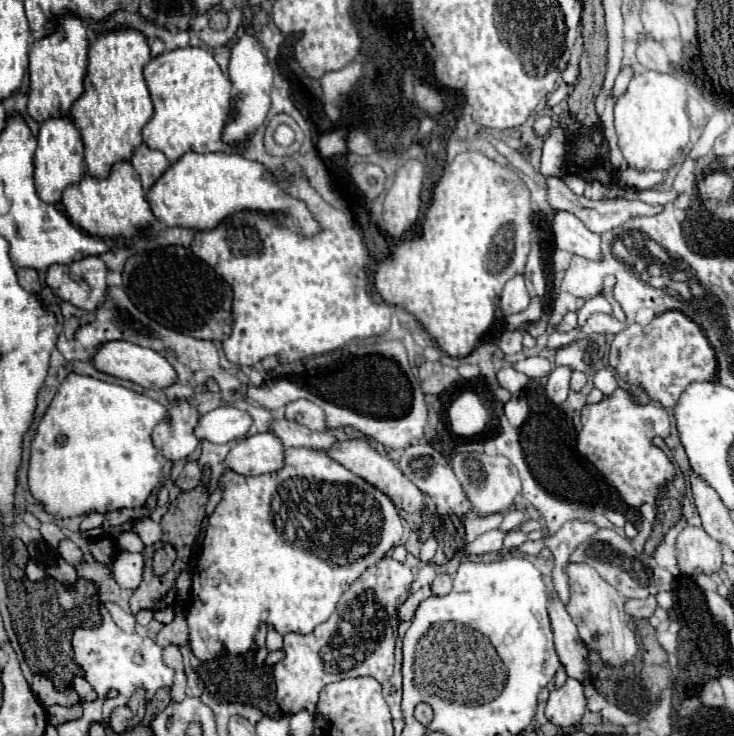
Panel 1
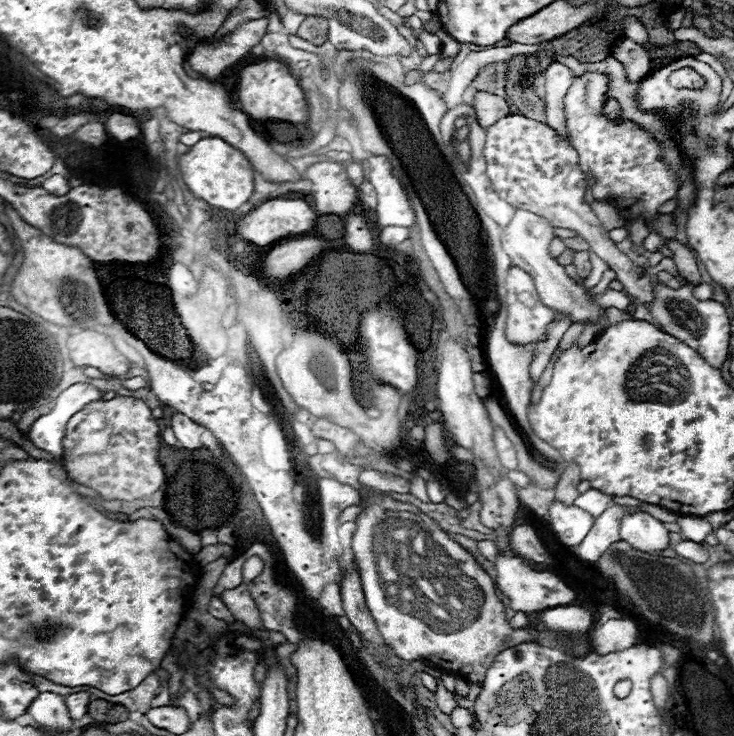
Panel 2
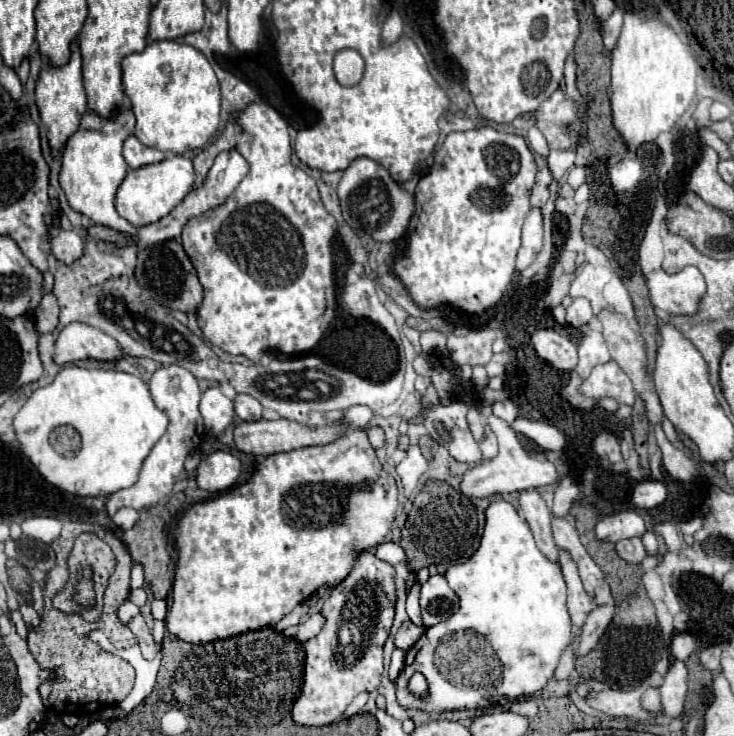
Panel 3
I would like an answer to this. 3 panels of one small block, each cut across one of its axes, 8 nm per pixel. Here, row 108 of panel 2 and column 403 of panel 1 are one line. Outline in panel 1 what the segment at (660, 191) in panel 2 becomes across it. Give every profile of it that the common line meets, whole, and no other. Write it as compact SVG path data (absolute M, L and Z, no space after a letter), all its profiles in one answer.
M382 558L378 564L368 566L364 574L342 594L336 612L322 622L312 634L286 634L284 636L284 660L280 660L274 666L274 682L276 682L276 702L282 712L296 714L300 710L308 710L314 714L316 710L316 696L320 690L330 684L344 678L356 678L356 676L372 676L380 684L388 682L394 668L394 644L398 638L398 608L408 598L412 584L412 572L408 566L392 560Z

